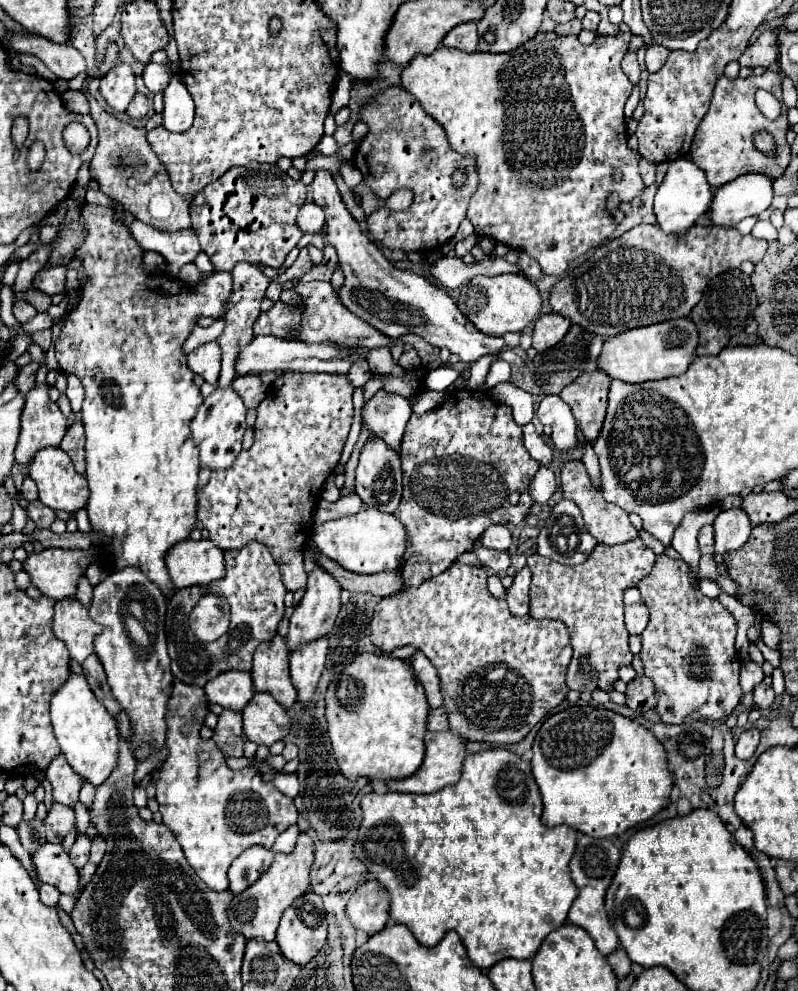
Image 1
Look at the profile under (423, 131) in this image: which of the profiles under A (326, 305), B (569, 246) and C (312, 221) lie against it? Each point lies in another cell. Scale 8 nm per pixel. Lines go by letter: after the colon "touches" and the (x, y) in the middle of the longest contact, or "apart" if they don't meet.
A: apart
B: touches (448, 143)
C: apart

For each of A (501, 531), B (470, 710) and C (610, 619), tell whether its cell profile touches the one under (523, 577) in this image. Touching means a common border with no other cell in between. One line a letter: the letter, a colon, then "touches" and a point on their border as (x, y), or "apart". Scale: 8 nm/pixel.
A: apart
B: touches (511, 612)
C: touches (529, 587)

